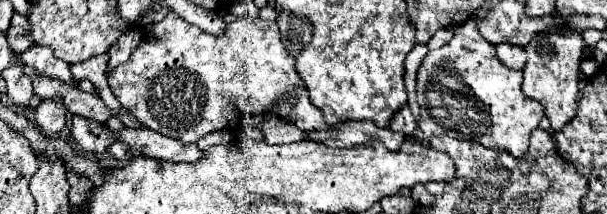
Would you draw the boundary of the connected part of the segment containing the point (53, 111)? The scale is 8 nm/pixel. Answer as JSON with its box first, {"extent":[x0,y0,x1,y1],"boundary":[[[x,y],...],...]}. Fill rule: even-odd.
{"extent":[34,100,66,136],"boundary":[[[48,100],[34,110],[34,122],[38,124],[42,134],[54,136],[66,124],[66,108],[62,108],[62,104],[54,104],[54,100]]]}

